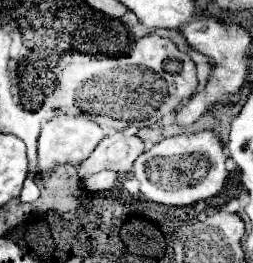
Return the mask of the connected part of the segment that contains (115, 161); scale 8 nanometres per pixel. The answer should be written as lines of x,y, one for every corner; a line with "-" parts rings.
122,132
106,136
94,152
78,166
78,176
86,180
88,176
100,170
114,170
114,172
128,172
134,160
144,152
144,142
138,136
126,136

